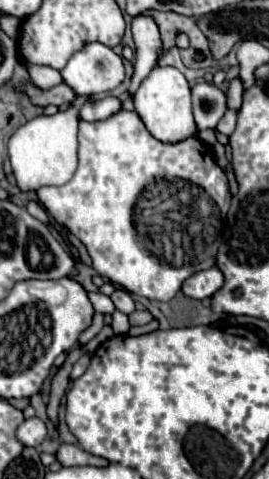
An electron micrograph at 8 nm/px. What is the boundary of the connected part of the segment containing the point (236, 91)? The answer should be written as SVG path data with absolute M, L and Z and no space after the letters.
M235 78L235 80L231 80L231 86L229 86L229 90L227 90L227 96L229 96L229 108L233 108L233 110L239 110L239 100L241 100L241 96L243 96L243 86L241 86L241 80L239 78Z

